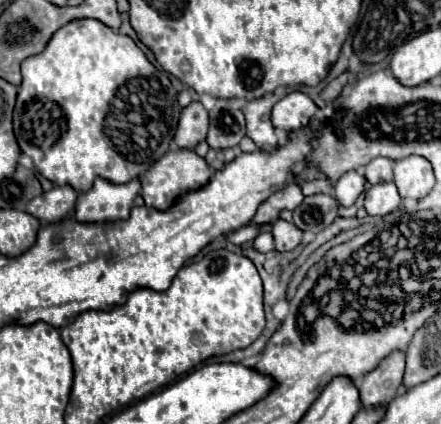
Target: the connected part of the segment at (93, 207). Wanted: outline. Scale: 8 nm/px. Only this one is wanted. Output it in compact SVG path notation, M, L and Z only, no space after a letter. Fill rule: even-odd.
M101 177L95 179L91 191L81 193L75 205L77 221L121 221L129 217L135 195L139 193L139 181L133 179L125 185L113 185Z

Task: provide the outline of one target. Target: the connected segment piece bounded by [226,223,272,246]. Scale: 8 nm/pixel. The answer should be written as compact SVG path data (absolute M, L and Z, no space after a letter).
M269 223L251 224L226 236L226 239L235 245L244 245L248 241L254 239L261 232L271 232L272 225Z

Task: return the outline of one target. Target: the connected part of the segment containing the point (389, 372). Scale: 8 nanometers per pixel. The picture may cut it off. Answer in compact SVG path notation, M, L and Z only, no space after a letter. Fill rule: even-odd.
M395 351L385 357L377 369L363 375L359 385L361 407L363 405L383 405L383 401L391 401L401 391L401 379L405 371L405 351Z

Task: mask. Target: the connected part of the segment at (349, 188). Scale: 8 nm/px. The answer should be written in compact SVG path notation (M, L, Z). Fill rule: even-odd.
M349 171L339 181L335 181L335 185L333 185L333 197L343 207L351 207L357 201L357 197L363 193L363 183L365 183L363 175L359 175L355 171Z

